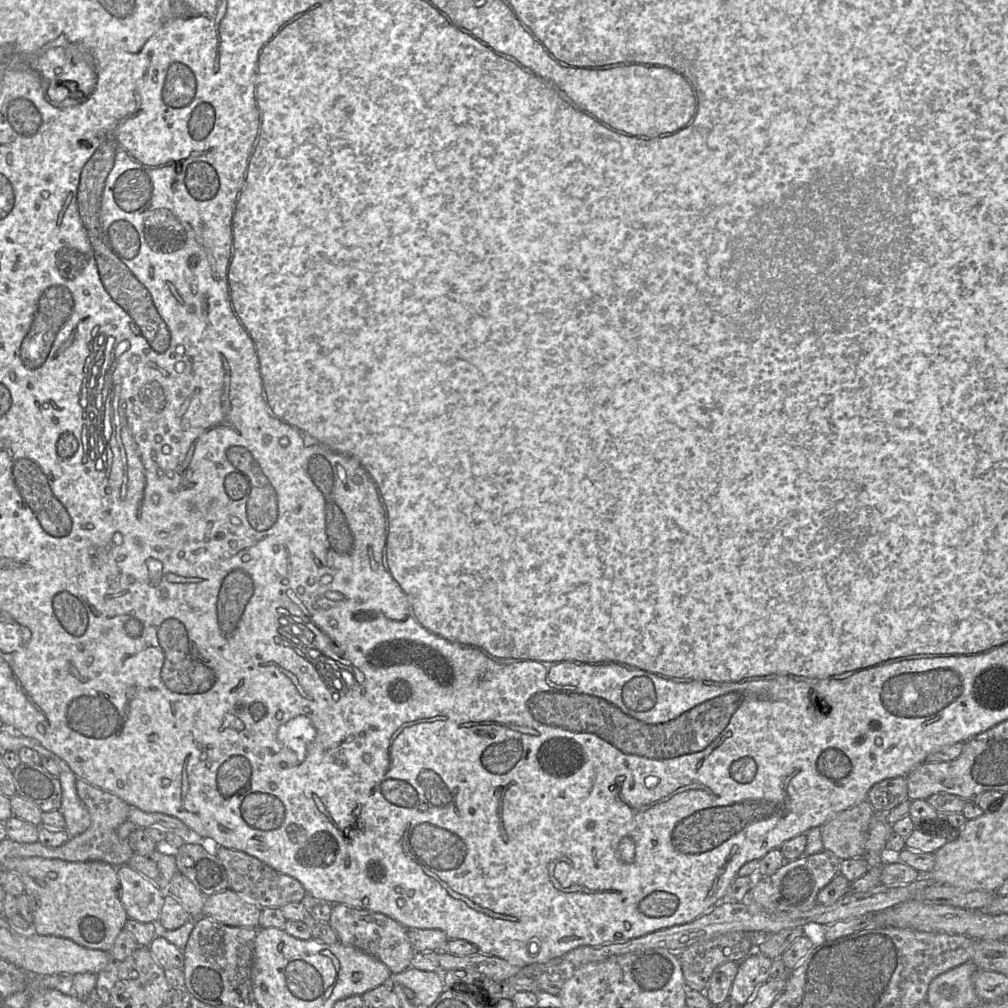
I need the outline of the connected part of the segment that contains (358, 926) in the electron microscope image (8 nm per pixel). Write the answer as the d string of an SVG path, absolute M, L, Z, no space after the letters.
M338 903L332 904L328 923L337 934L339 942L374 956L383 962L391 973L398 974L413 968L411 961L415 951L408 937L408 929L390 917L382 913Z

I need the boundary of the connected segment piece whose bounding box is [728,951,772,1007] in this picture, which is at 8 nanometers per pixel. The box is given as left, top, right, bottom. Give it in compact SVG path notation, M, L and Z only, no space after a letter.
M757 951L749 954L739 963L728 999L742 1007L770 979L771 966L772 960L763 954Z

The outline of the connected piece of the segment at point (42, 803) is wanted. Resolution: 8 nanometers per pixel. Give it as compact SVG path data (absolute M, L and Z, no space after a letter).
M21 762L13 771L16 792L33 802L43 812L58 810L62 801L62 788L58 777L41 764Z

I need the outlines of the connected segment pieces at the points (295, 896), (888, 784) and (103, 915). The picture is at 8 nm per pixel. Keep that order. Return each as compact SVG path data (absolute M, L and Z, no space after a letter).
M214 847L214 853L226 870L229 889L255 903L260 908L281 908L290 902L302 902L307 894L302 884L295 878L275 871L257 858L242 851Z
M894 777L882 780L872 786L867 799L876 813L886 813L908 799L906 777Z
M16 857L7 859L2 868L5 871L16 871L21 876L25 884L24 893L30 899L37 934L63 937L89 949L110 952L128 919L119 899L118 867L102 861L71 862L56 858Z

